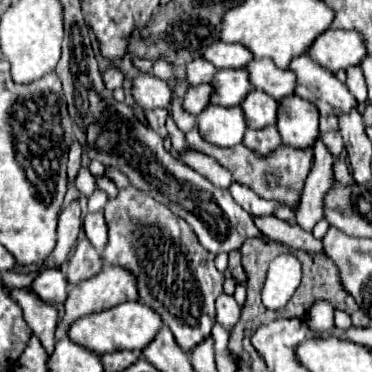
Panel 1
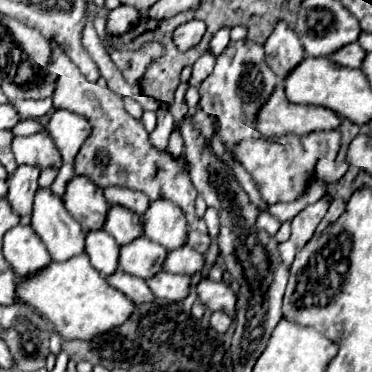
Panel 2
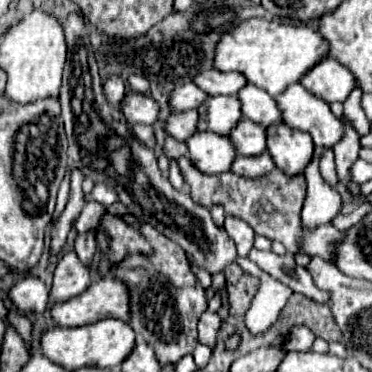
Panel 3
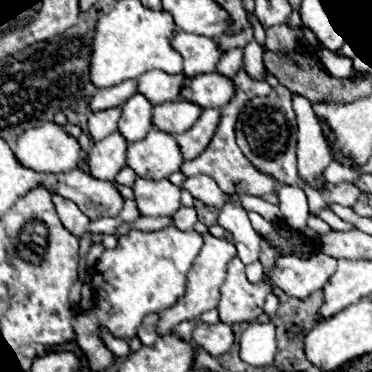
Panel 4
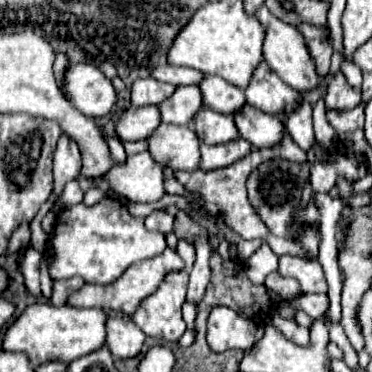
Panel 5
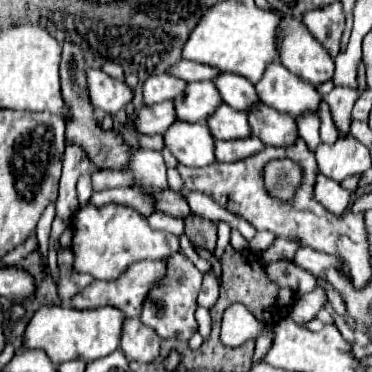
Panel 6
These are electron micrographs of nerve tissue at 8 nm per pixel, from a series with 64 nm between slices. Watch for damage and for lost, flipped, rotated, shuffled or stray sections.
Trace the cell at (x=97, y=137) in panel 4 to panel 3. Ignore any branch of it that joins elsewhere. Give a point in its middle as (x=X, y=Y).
(x=186, y=97)

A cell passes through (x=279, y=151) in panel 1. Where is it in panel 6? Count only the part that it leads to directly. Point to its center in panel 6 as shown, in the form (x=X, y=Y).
(x=239, y=188)

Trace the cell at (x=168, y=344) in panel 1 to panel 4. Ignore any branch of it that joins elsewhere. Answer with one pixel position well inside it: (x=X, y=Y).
(x=218, y=340)

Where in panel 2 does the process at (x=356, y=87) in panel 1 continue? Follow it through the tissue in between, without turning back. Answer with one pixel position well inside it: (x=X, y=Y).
(x=5, y=218)

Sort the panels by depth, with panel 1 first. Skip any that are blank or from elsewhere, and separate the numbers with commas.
1, 3, 2, 6, 5, 4

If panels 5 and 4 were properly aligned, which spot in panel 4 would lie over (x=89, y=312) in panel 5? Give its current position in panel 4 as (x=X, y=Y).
(x=176, y=336)

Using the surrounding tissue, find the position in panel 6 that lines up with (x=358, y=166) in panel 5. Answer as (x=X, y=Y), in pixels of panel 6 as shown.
(x=365, y=156)

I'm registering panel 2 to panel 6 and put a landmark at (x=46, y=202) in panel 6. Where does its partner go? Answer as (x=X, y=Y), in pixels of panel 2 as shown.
(x=329, y=229)

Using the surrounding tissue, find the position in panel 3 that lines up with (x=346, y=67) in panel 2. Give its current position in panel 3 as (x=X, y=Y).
(x=75, y=368)

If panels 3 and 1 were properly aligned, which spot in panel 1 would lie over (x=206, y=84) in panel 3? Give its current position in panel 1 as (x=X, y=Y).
(x=204, y=59)

